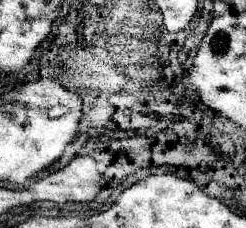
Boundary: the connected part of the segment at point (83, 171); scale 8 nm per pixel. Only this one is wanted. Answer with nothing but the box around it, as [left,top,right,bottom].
[45,157,101,201]

